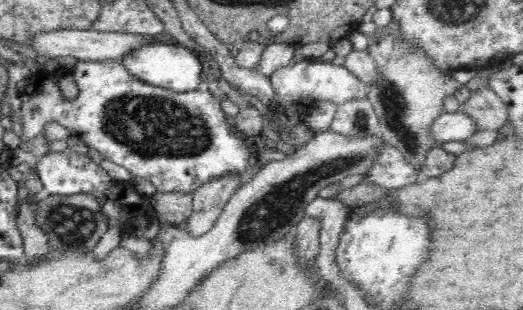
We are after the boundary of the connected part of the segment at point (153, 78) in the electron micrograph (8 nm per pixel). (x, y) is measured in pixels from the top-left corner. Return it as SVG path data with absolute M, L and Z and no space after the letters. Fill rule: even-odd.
M156 43L136 52L130 52L122 58L122 63L146 83L178 92L190 92L199 88L202 82L202 55L194 49L189 49L177 43Z

